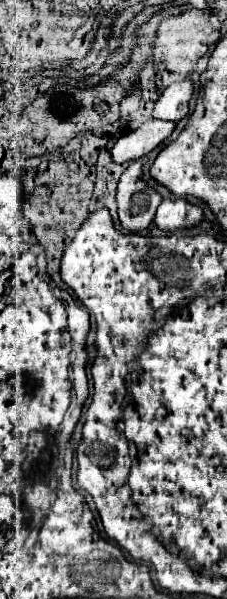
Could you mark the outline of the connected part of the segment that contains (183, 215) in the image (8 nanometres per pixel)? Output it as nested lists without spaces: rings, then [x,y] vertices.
[[[166,199],[160,203],[154,223],[162,231],[184,231],[202,221],[202,209],[184,199]]]

